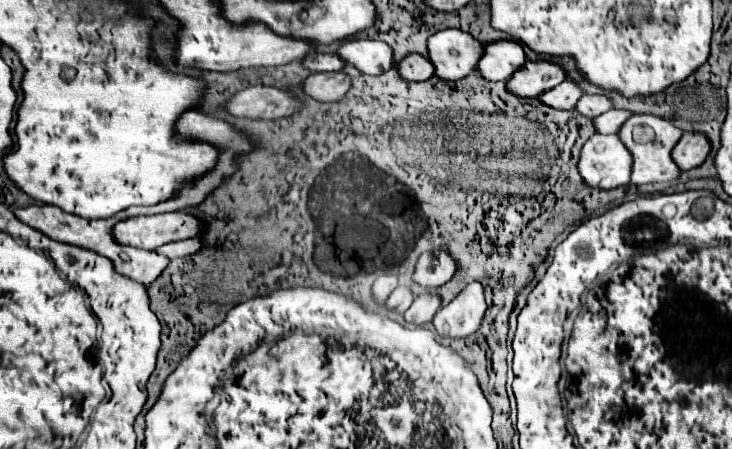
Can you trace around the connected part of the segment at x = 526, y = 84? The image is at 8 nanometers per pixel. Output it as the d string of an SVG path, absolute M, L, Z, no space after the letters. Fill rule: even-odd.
M546 59L540 61L526 61L522 69L518 69L506 87L514 91L514 95L524 95L524 97L538 97L556 85L560 85L566 79L564 67Z

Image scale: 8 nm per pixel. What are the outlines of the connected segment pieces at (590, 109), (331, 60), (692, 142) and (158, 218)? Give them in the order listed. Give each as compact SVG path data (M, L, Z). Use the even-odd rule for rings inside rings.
M582 95L582 99L578 101L576 109L578 109L582 115L594 119L594 117L602 115L604 111L612 109L612 99L610 99L608 95Z
M308 53L304 59L304 65L312 71L342 71L346 67L346 61L340 55L326 55L326 53Z
M684 133L674 147L674 161L682 171L694 169L710 155L710 139L704 133Z
M186 211L132 217L116 223L114 239L122 245L138 249L158 249L172 241L182 241L200 235L204 221Z

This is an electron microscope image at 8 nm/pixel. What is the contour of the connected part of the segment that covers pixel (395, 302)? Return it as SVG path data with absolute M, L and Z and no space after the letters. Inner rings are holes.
M400 285L400 287L388 297L386 305L388 305L390 309L406 311L406 309L412 305L412 301L414 301L414 293L412 293L412 289L410 289L408 285Z

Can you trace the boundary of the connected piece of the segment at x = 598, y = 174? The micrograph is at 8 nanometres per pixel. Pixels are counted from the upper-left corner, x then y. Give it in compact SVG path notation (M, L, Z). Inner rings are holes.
M594 133L582 147L578 169L588 185L614 189L630 183L632 163L632 153L616 133Z

